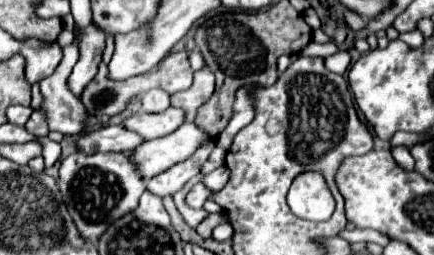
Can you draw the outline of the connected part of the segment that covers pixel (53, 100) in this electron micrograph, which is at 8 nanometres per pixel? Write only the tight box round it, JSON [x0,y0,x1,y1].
[43,42,89,134]

